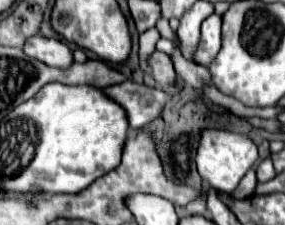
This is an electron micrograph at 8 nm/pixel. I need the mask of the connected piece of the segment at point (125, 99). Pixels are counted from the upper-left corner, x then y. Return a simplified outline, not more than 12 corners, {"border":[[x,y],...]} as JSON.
{"border":[[133,81],[105,93],[127,111],[131,129],[159,119],[171,99]]}

